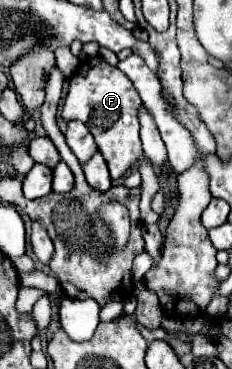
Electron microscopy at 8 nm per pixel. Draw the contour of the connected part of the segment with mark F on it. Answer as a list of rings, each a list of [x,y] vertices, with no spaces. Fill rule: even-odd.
[[[93,57],[83,61],[83,65],[71,75],[69,91],[63,101],[61,117],[65,121],[79,119],[93,133],[101,155],[109,165],[111,179],[121,179],[141,157],[141,139],[139,139],[139,123],[137,123],[137,107],[141,107],[141,97],[137,89],[117,67],[109,65],[101,57]]]

